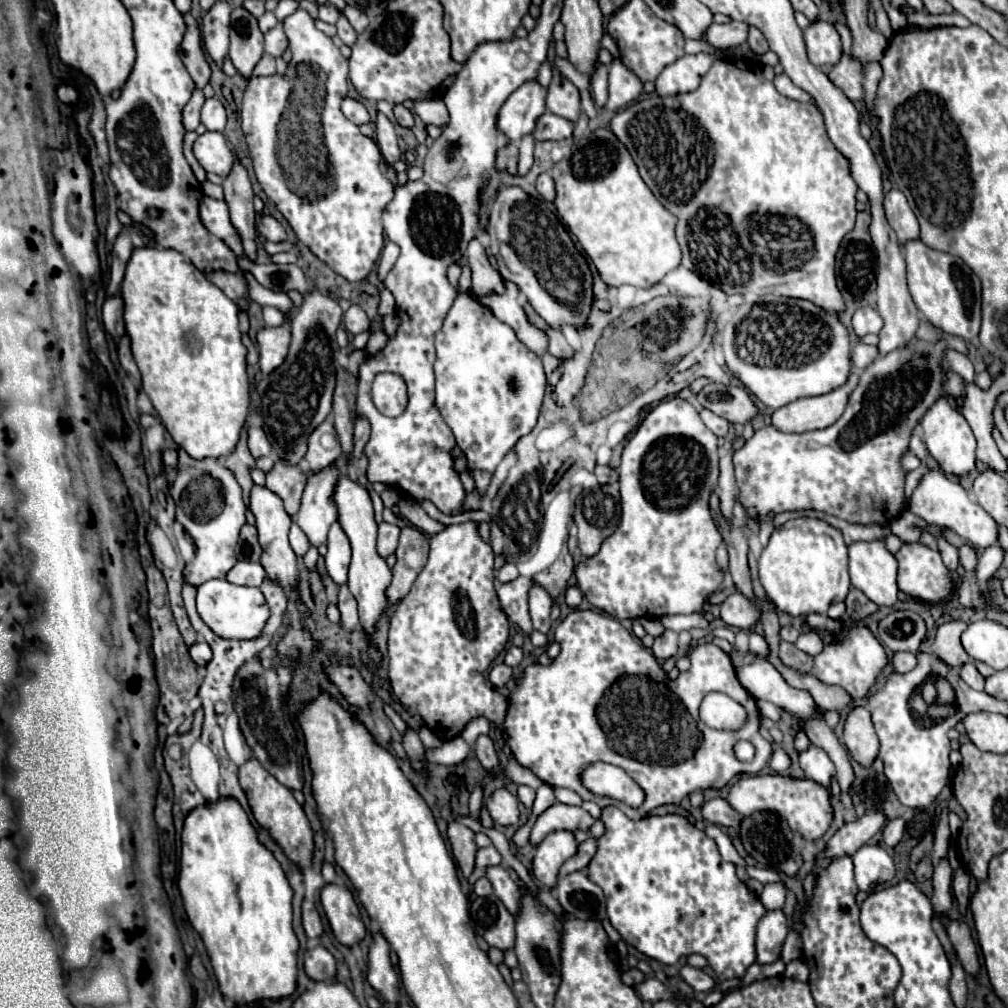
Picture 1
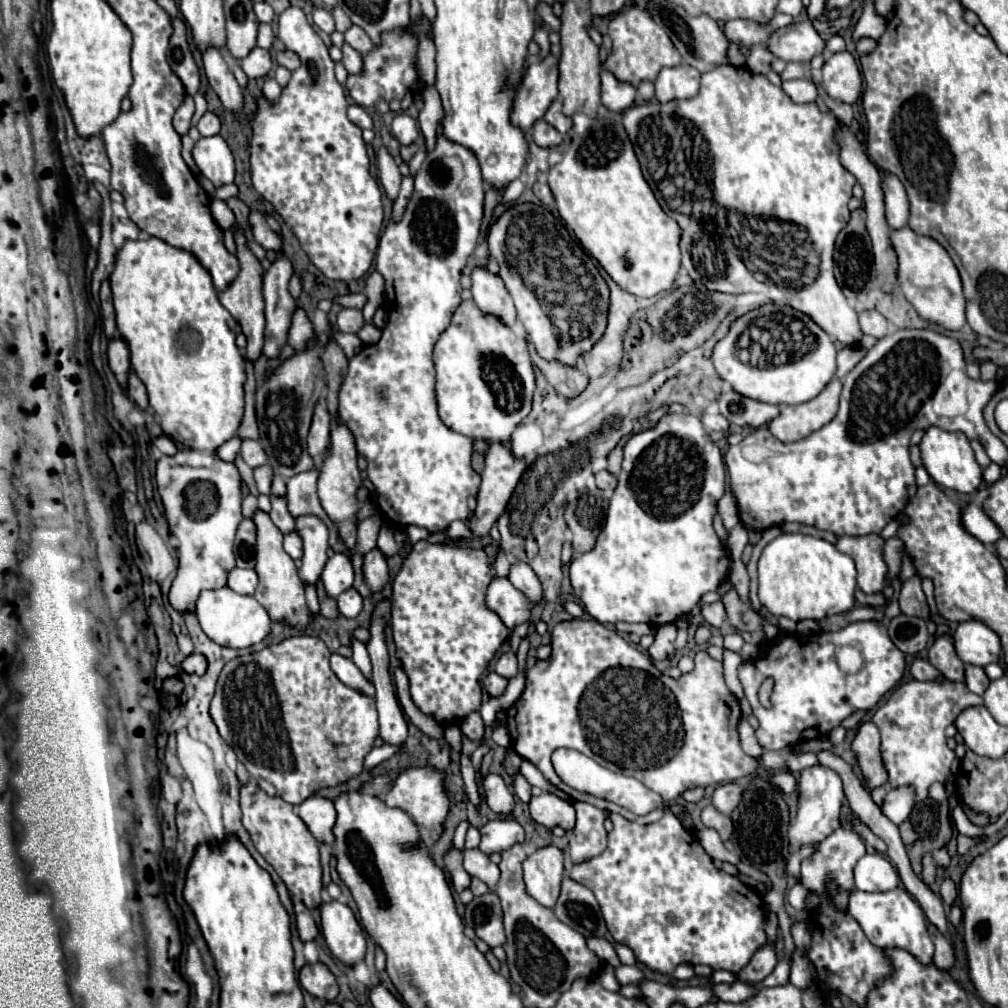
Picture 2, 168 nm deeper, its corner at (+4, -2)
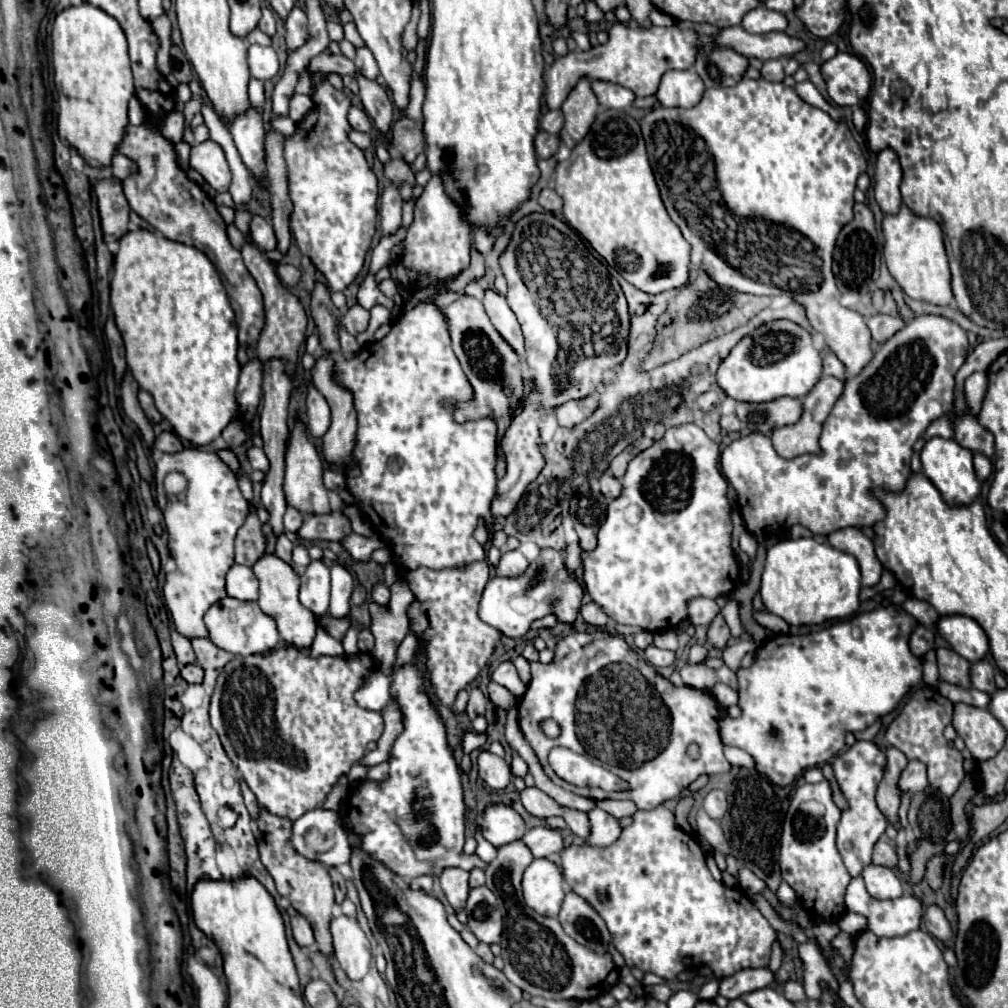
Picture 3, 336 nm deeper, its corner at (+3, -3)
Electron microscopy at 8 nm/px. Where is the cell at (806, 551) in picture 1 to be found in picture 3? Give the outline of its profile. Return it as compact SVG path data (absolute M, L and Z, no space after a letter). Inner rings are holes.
M814 538L782 540L768 548L760 594L766 610L792 626L814 626L852 616L860 606L858 592L860 568L852 554L834 550L830 544L818 544Z

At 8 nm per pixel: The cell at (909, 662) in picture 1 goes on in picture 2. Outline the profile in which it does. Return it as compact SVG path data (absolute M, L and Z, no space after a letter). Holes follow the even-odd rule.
M913 659L913 663L909 665L909 673L913 679L919 679L919 681L931 681L931 679L937 679L941 677L941 673L937 669L933 669L933 665L925 659Z

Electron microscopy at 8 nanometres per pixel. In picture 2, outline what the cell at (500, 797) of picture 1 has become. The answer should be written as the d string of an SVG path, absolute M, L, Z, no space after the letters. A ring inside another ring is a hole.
M485 775L483 779L483 787L485 787L485 799L487 799L487 805L493 813L497 815L511 815L513 807L515 807L515 801L513 801L513 795L509 793L505 781L501 775Z

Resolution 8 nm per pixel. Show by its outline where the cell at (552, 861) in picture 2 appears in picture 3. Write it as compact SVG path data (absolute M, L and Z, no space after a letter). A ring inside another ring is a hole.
M536 858L524 872L524 902L540 916L556 918L564 900L564 878L560 870L546 858Z

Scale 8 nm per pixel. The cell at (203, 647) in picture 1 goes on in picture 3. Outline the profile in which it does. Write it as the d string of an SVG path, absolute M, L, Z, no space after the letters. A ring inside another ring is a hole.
M188 664L182 668L182 678L188 682L188 684L200 684L202 682L202 668L198 664Z

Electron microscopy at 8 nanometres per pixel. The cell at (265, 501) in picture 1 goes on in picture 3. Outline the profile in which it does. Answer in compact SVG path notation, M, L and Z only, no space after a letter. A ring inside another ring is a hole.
M274 554L262 556L252 566L252 570L260 582L258 606L262 608L262 612L268 614L276 622L278 632L286 640L288 646L294 646L298 650L308 650L314 642L314 636L316 636L316 620L310 614L310 610L306 610L298 600L298 582L300 582L298 574L294 574L294 570L290 570L290 566L286 566L286 562L282 562Z

